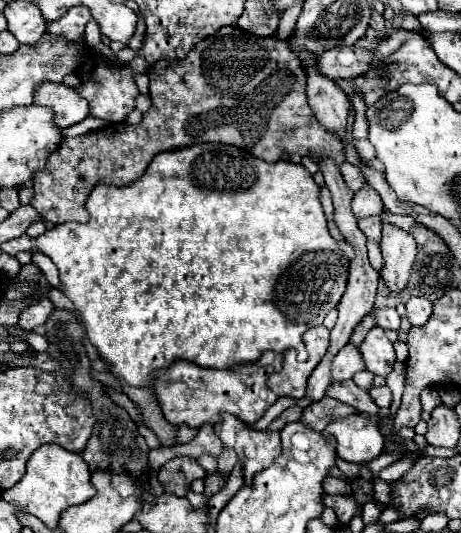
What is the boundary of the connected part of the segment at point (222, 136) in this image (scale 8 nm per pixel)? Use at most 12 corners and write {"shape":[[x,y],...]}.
{"shape":[[228,25],[148,75],[136,127],[62,139],[34,209],[86,223],[98,181],[156,153],[236,145],[300,163],[316,121],[286,41]]}

